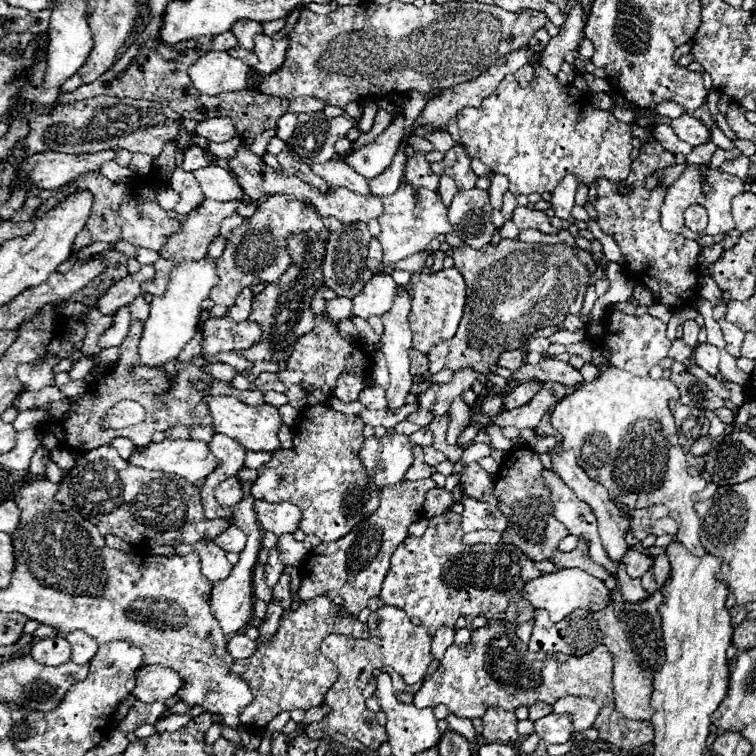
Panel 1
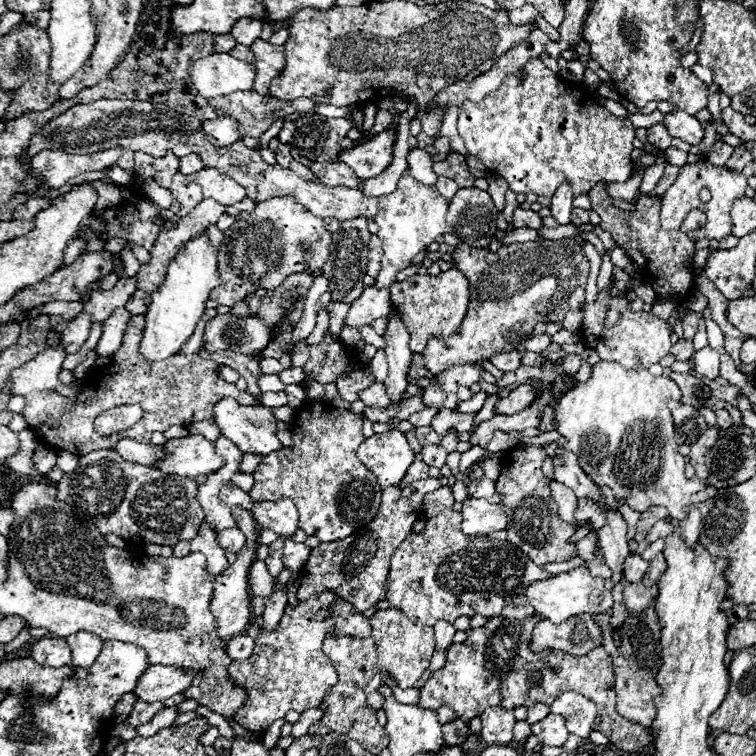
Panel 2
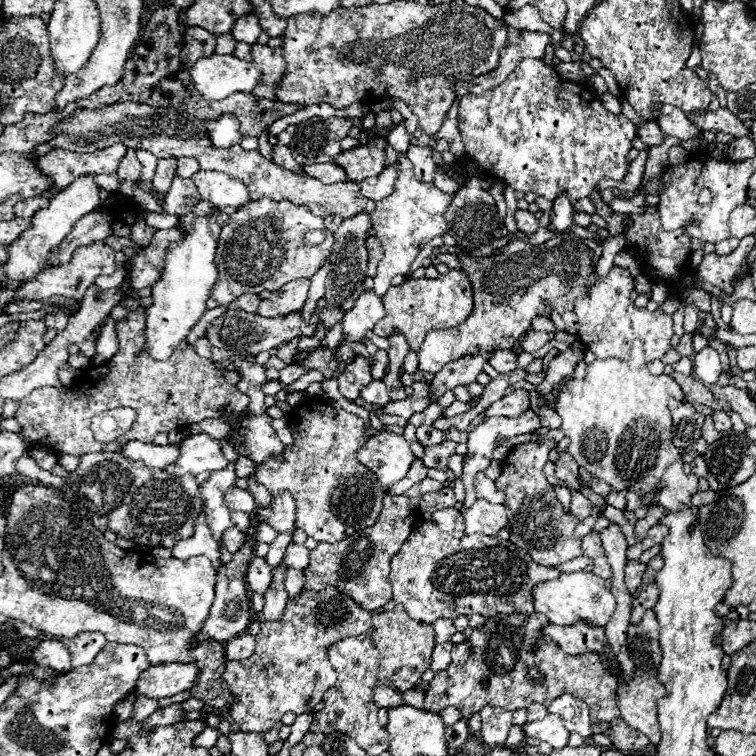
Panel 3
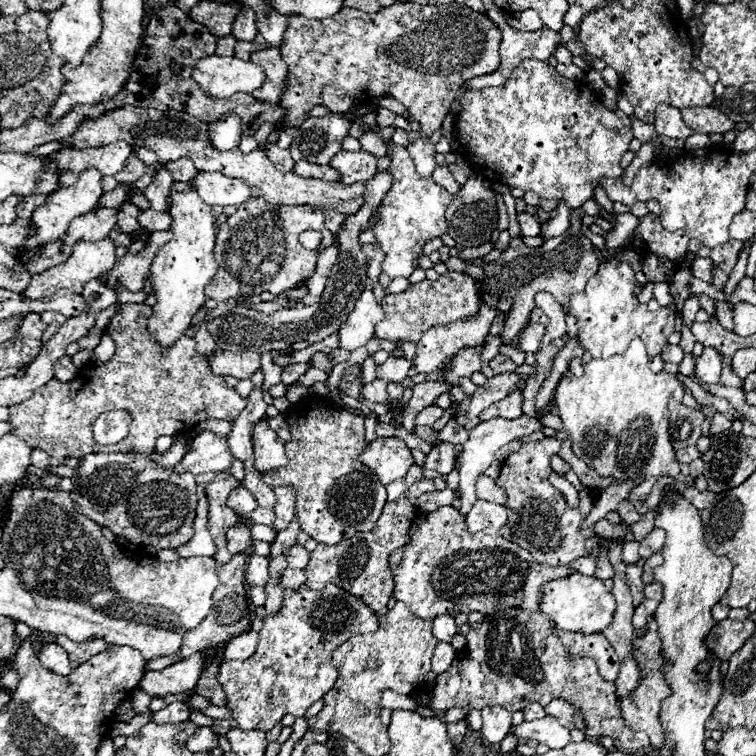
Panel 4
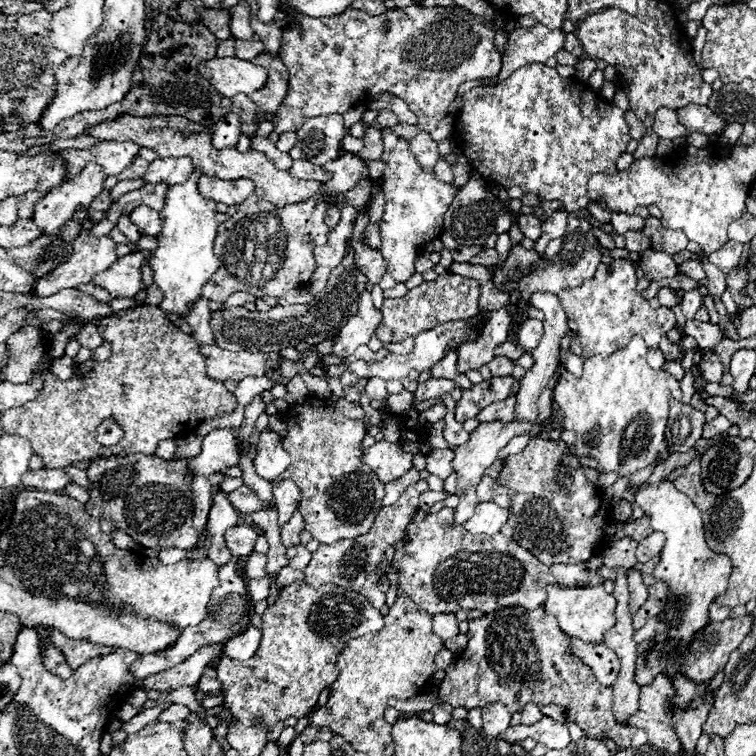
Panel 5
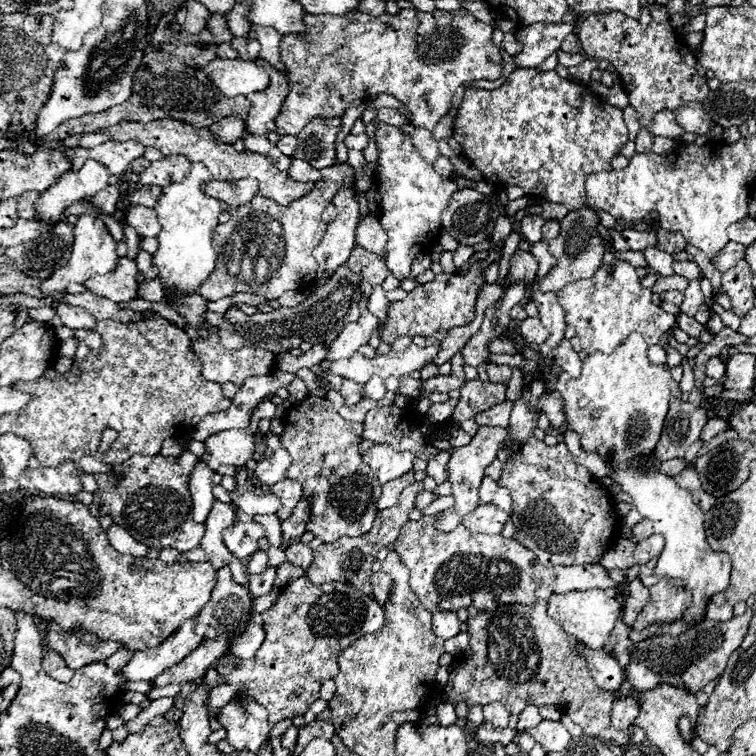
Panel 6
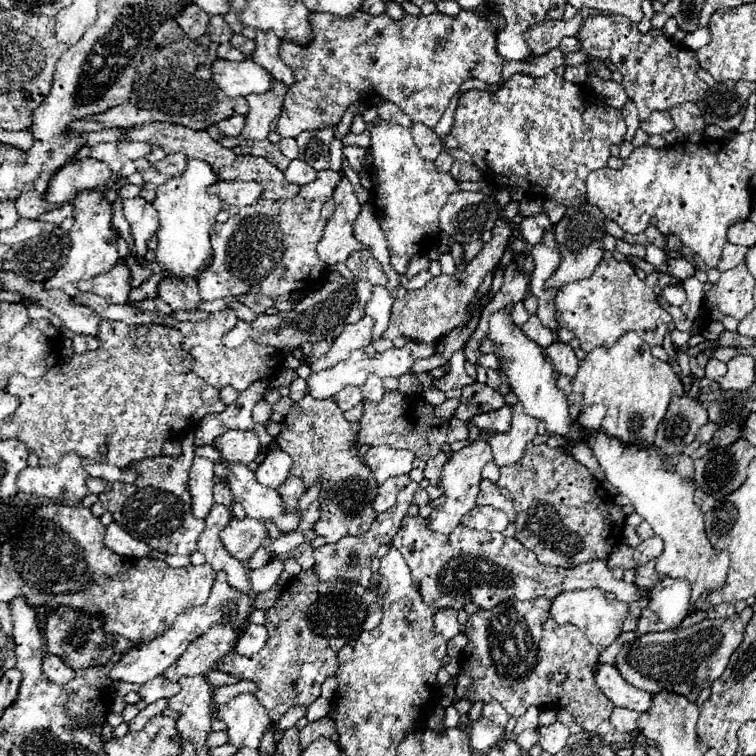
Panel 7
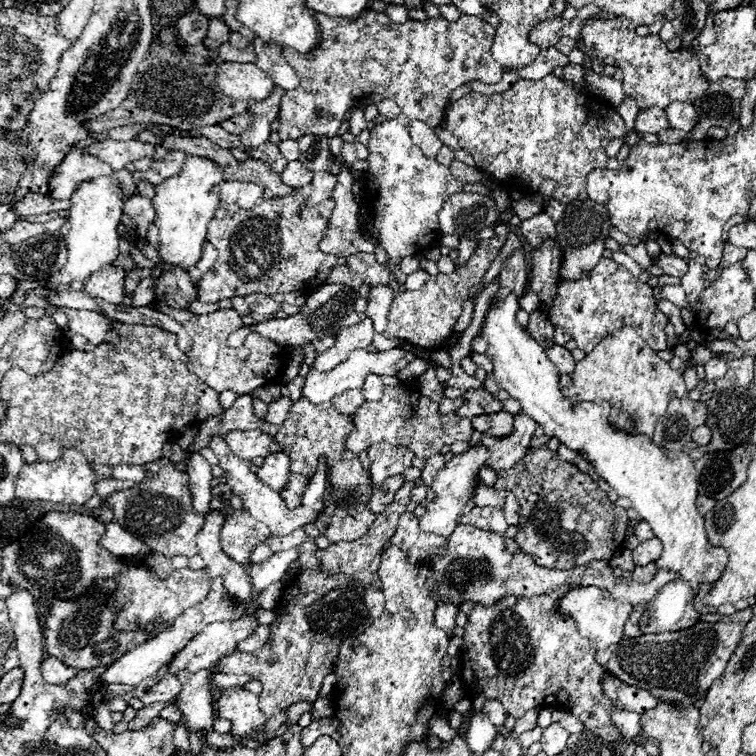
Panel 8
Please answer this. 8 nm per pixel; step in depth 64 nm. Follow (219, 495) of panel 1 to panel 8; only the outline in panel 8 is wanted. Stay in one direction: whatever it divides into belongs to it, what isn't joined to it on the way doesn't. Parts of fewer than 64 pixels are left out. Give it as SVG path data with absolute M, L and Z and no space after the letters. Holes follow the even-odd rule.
M220 434L212 436L208 448L212 448L214 454L218 456L218 460L220 460L218 466L224 470L226 484L228 484L234 492L238 492L238 496L242 498L242 504L244 504L244 508L250 512L250 516L256 518L258 522L264 522L264 524L270 528L270 534L272 534L272 536L286 536L286 534L290 534L290 532L296 530L296 528L302 528L302 526L306 526L306 524L310 524L310 522L316 522L316 518L318 518L318 512L316 512L316 510L312 510L312 508L308 508L308 506L298 506L298 508L290 510L290 508L284 504L284 500L282 500L280 494L276 494L274 490L270 490L264 482L260 482L260 480L256 478L256 474L250 472L250 462L244 462L242 458L236 458L236 454L232 454L232 450L226 446L226 442L224 442L224 438L222 438Z

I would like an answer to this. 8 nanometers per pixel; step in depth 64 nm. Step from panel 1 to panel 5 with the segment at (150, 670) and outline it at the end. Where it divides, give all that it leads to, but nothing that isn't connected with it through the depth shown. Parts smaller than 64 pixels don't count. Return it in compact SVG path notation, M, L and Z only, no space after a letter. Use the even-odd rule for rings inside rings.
M224 644L216 646L204 646L192 654L192 658L186 658L180 666L172 666L172 670L164 670L160 674L154 674L152 678L144 680L144 686L150 690L164 692L168 688L178 690L182 686L196 686L204 674L204 668L214 662L222 654Z

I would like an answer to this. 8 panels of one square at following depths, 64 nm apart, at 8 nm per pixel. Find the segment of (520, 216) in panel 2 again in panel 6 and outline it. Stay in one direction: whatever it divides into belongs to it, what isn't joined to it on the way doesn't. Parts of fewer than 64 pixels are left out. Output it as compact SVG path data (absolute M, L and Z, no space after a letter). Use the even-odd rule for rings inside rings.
M524 216L520 222L520 234L524 240L528 240L530 244L540 242L542 238L542 226L546 224L546 220L542 216Z

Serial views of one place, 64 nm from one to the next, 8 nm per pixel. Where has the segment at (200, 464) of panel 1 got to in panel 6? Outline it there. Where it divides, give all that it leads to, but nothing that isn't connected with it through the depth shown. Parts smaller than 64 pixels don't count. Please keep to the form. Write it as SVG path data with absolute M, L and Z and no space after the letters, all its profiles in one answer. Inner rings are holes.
M224 430L218 436L212 436L204 442L204 446L208 448L208 454L202 456L204 462L208 462L208 466L212 470L216 470L218 466L244 466L248 460L252 460L254 456L254 434L250 434L248 430Z

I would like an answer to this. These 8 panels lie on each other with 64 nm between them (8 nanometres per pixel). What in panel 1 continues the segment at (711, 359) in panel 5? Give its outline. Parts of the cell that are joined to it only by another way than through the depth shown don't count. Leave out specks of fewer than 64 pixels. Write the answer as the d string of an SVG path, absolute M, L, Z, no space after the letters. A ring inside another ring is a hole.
M702 344L694 350L694 362L702 370L706 370L710 376L716 376L718 374L718 354L720 354L720 350L716 346Z

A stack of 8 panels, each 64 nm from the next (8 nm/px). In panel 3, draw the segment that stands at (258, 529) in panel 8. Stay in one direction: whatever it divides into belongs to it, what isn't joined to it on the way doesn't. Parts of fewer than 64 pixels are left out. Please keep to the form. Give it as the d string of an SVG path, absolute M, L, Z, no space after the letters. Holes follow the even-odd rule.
M236 526L228 528L228 530L222 534L222 538L224 538L224 546L230 550L230 554L238 552L240 546L244 546L244 542L248 540L248 536L246 536L242 530L238 530Z

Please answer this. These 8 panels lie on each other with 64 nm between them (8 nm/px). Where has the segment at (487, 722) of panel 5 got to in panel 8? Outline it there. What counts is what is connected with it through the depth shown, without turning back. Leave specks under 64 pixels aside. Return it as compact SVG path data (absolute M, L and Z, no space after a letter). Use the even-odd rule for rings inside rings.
M486 700L482 712L484 712L496 726L502 726L504 720L506 720L506 716L508 716L506 710L504 710L504 706L502 706L500 702L496 702L496 700Z

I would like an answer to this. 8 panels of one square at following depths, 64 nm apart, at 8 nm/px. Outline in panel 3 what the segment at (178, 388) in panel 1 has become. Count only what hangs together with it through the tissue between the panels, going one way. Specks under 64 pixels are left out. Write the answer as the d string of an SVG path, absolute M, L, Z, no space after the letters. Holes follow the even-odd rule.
M140 306L136 310L128 308L126 312L126 318L116 322L118 352L108 362L82 370L66 392L48 386L48 390L34 390L28 398L20 400L20 410L16 410L14 418L22 426L18 434L24 440L34 446L44 446L50 452L72 456L100 450L118 452L130 440L152 444L154 436L160 432L166 434L178 426L196 424L206 418L220 418L220 406L244 410L250 404L250 398L226 382L214 362L200 358L186 340L180 342L168 360L158 362L150 358L144 334L146 310ZM110 408L134 408L138 412L136 424L132 424L132 430L122 438L110 444L100 444L92 438L90 418Z

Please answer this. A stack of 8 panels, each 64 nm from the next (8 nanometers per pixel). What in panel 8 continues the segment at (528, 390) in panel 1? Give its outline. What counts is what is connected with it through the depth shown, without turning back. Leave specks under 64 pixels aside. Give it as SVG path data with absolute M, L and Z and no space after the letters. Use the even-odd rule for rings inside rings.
M506 412L476 416L476 418L472 418L472 428L478 430L480 434L486 434L486 436L504 438L512 432L512 416Z

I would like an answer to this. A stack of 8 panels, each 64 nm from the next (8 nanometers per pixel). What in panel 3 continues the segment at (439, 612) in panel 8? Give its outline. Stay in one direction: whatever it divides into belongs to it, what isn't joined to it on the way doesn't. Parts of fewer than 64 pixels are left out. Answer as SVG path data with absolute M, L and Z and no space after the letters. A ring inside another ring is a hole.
M440 618L440 620L436 620L432 626L434 626L434 638L436 638L436 644L448 642L448 640L454 636L454 632L456 632L452 620Z

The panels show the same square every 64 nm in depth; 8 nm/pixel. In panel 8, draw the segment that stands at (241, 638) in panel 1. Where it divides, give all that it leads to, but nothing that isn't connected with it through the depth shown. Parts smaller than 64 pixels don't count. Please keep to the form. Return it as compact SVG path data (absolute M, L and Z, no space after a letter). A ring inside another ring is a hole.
M258 626L258 630L252 634L252 636L248 636L244 642L240 642L238 644L238 652L254 652L254 650L260 650L264 644L266 644L266 640L268 640L268 626Z

